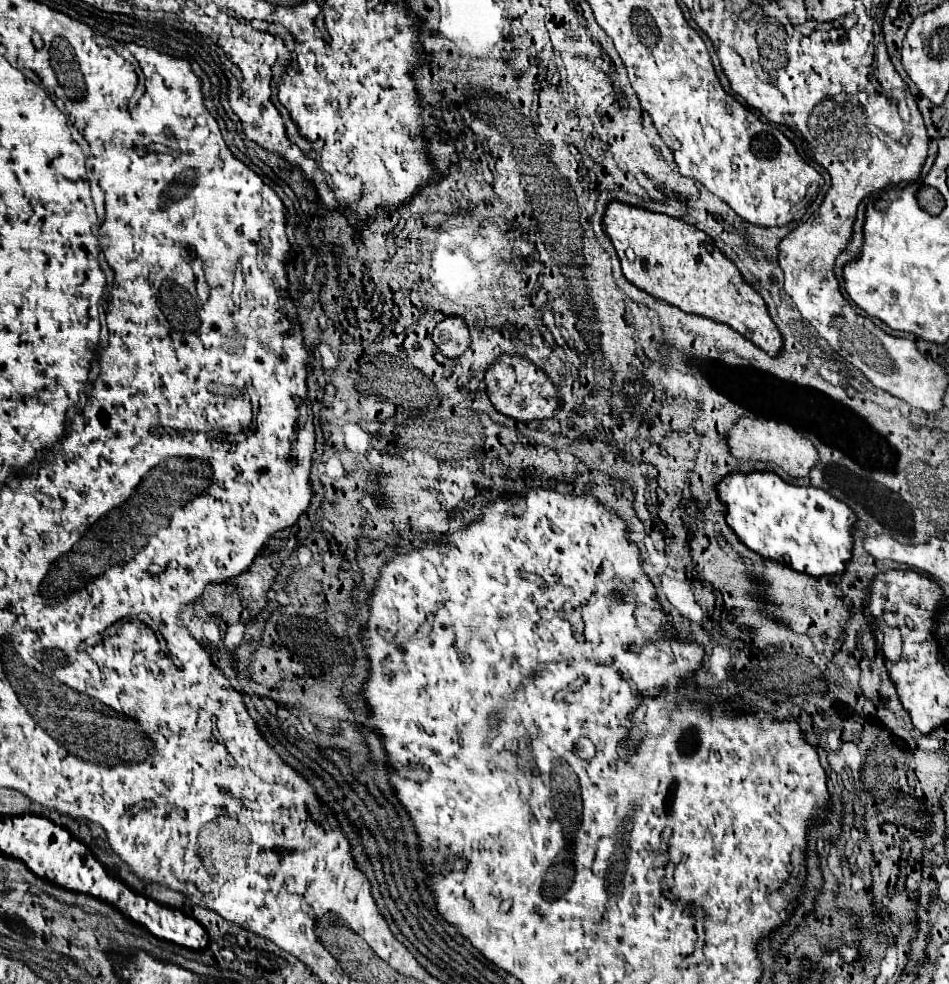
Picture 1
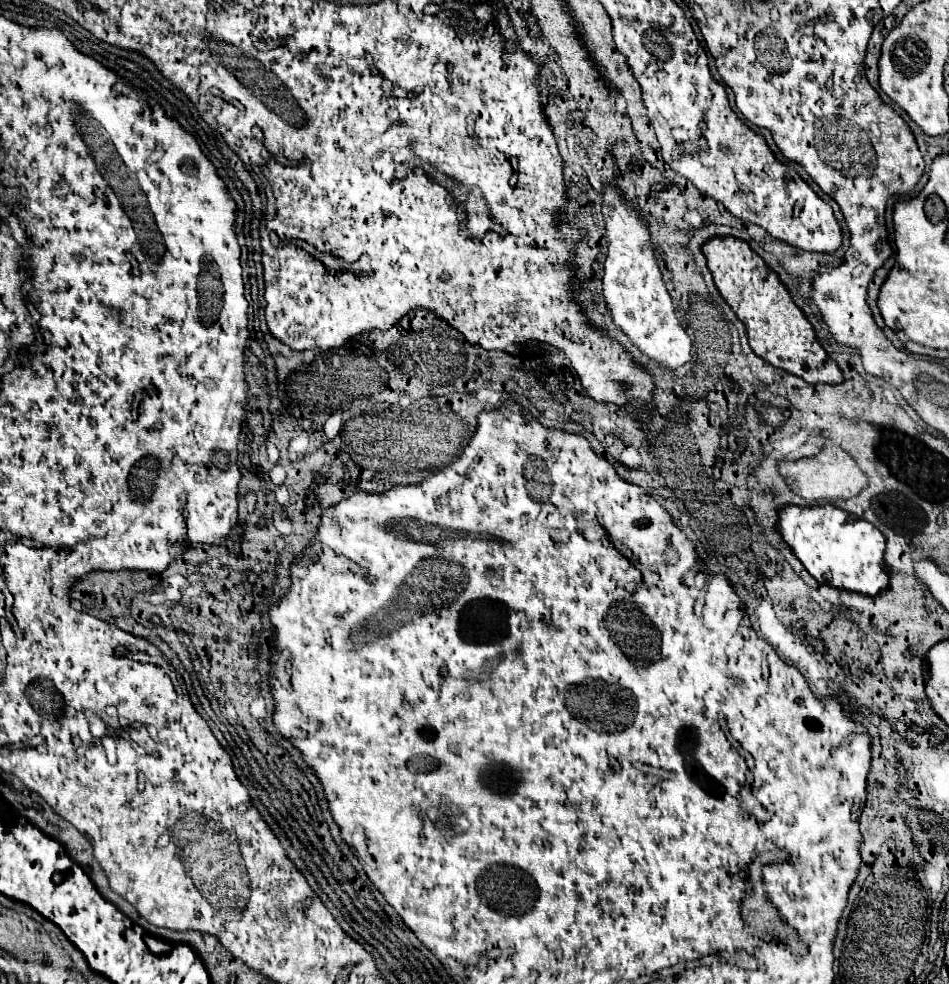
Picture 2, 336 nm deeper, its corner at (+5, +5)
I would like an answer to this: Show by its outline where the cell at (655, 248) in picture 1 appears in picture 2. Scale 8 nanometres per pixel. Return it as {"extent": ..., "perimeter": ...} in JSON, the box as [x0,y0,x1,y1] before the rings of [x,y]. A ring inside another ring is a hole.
{"extent":[701,236,841,384],"perimeter":[[[715,236],[707,240],[701,246],[701,250],[707,258],[707,266],[713,274],[717,290],[733,308],[737,318],[745,324],[749,344],[759,358],[763,358],[775,368],[781,368],[813,384],[841,382],[839,366],[827,356],[823,346],[817,342],[815,332],[803,316],[803,312],[793,304],[785,286],[769,270],[769,266],[749,248],[745,240],[733,236]]]}

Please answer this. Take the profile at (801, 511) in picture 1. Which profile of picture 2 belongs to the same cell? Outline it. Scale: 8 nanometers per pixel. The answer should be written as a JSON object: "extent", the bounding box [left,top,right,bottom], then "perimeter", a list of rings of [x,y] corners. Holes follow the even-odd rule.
{"extent":[775,504,889,596],"perimeter":[[[791,504],[781,508],[775,528],[779,530],[781,538],[791,546],[797,560],[807,568],[809,574],[813,574],[817,582],[869,596],[875,596],[877,592],[887,588],[889,576],[885,570],[881,570],[885,538],[867,520],[861,520],[855,514],[847,514],[845,510],[833,504],[825,506]]]}

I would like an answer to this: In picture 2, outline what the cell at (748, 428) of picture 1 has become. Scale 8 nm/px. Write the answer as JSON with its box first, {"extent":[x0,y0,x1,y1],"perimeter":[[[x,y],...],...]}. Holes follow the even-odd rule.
{"extent":[777,440,867,502],"perimeter":[[[825,440],[823,448],[809,458],[799,458],[793,462],[781,460],[777,464],[779,474],[785,478],[787,486],[801,498],[815,502],[815,500],[831,500],[831,498],[853,498],[861,492],[861,488],[867,484],[867,476],[859,470],[855,460],[839,446],[835,446],[831,440]]]}

